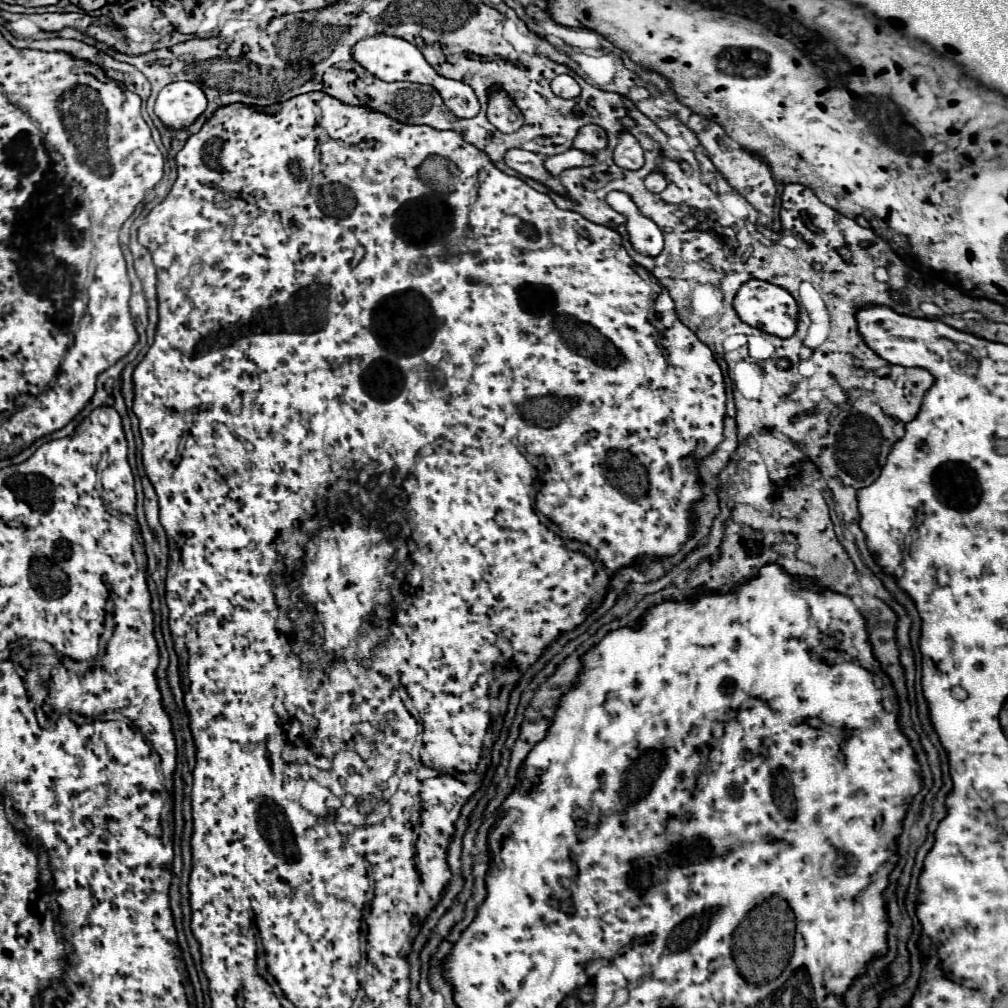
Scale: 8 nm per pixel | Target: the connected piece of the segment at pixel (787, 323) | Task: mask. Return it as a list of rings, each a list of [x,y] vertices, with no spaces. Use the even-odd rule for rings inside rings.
[[[751,279],[747,281],[739,293],[735,295],[733,301],[733,309],[737,311],[739,319],[751,327],[757,327],[769,335],[777,335],[777,337],[791,337],[797,329],[797,303],[795,299],[777,285],[771,285],[767,281],[759,281],[759,279]]]

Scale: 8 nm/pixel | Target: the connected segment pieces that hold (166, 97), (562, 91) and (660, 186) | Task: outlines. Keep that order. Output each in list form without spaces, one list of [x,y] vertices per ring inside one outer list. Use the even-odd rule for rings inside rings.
[[[189,81],[169,83],[155,103],[155,115],[169,131],[181,131],[193,125],[207,109],[207,97],[203,89]]]
[[[559,75],[551,81],[551,89],[557,97],[563,97],[563,99],[573,99],[581,93],[581,87],[579,83],[571,77],[571,75]]]
[[[651,173],[645,177],[645,187],[647,191],[653,191],[653,193],[661,193],[665,187],[667,187],[667,181],[661,173]]]

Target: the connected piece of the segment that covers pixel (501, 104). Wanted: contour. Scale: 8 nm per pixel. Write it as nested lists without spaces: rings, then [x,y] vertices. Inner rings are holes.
[[[495,91],[489,97],[489,109],[487,119],[501,131],[501,133],[513,133],[523,125],[523,115],[517,111],[513,101],[503,95],[503,91]]]

